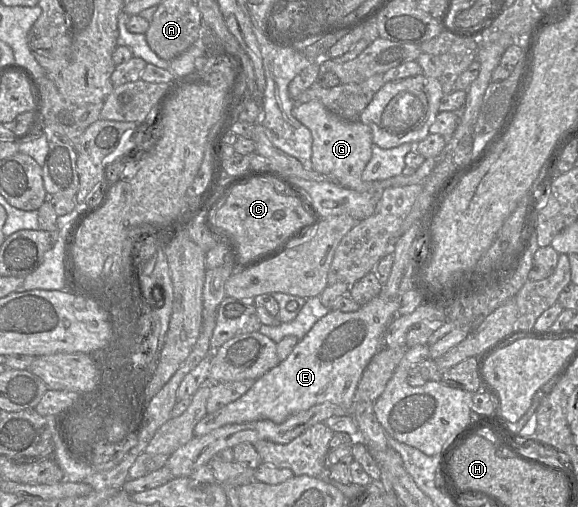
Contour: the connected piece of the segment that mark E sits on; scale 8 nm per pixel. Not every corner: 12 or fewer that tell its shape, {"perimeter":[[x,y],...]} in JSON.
{"perimeter":[[402,298],[330,310],[244,395],[196,424],[350,408]]}

